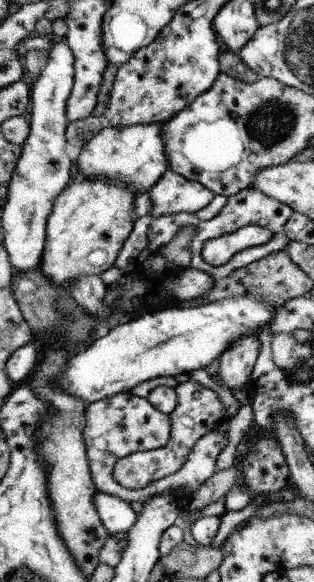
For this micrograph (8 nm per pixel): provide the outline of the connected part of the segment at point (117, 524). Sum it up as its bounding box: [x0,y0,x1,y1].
[94,491,140,537]

